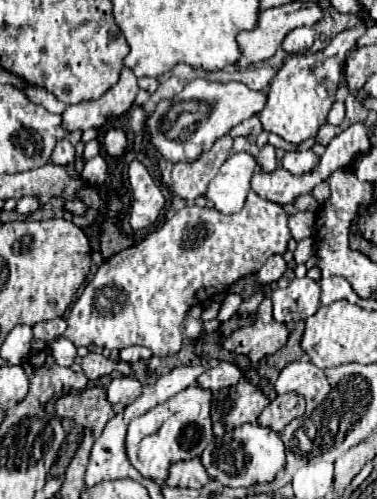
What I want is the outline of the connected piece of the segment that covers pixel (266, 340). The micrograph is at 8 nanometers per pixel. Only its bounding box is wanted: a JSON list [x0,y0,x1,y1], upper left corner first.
[223,299,287,365]

